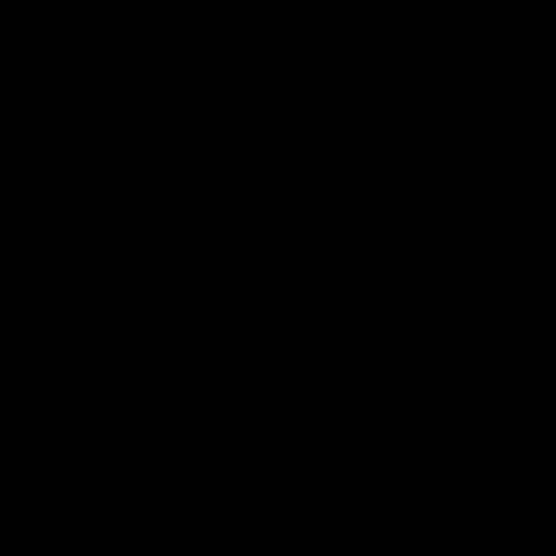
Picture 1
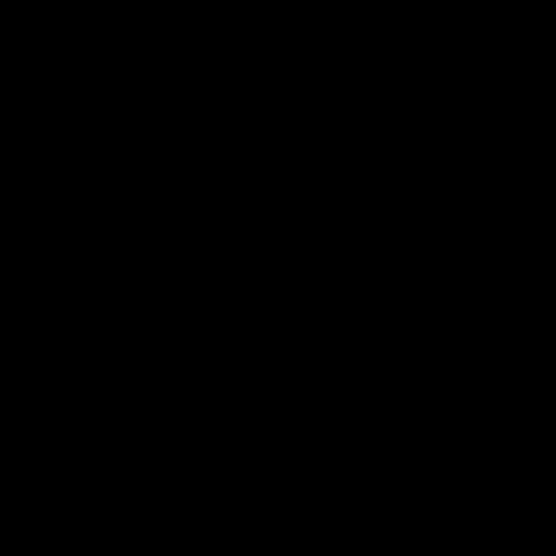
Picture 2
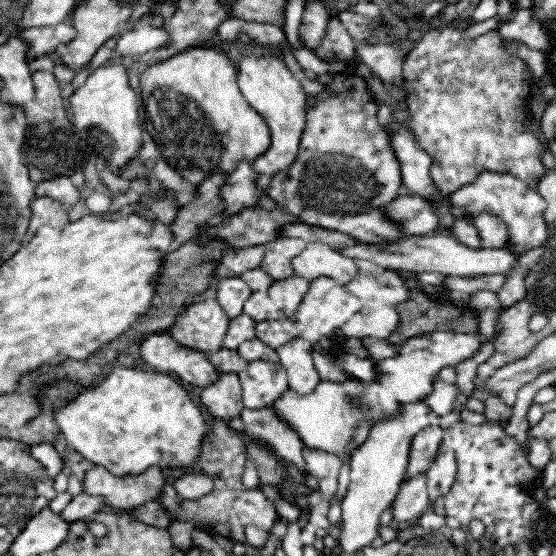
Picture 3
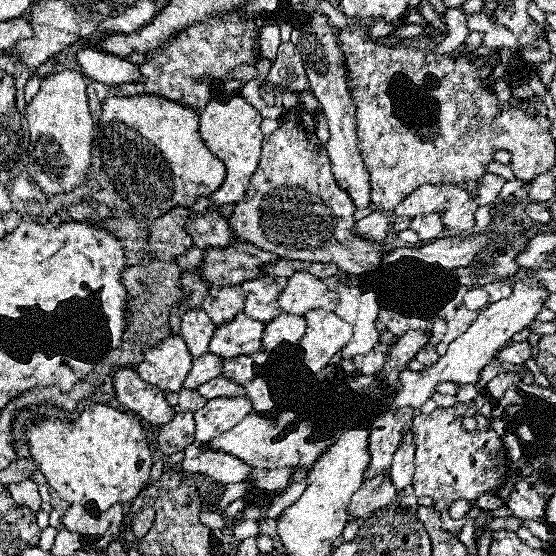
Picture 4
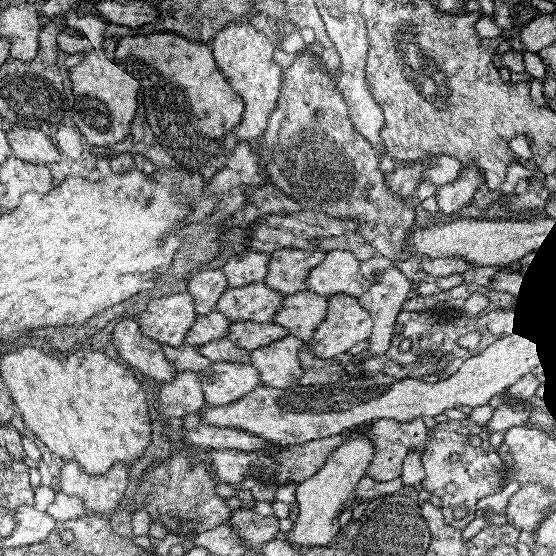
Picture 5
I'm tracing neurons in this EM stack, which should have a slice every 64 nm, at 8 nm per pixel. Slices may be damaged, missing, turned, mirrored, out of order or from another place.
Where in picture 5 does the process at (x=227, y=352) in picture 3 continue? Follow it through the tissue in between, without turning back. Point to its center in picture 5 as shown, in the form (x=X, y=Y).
(x=188, y=358)

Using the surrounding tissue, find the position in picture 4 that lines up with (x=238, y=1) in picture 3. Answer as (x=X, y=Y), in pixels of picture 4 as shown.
(x=208, y=51)

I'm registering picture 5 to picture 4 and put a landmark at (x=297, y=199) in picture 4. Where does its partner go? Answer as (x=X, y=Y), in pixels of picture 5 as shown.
(x=316, y=140)

